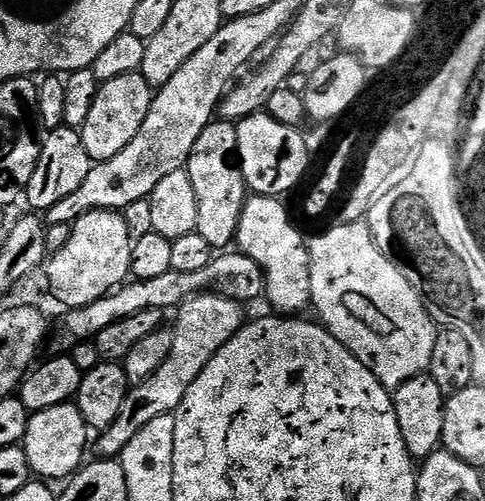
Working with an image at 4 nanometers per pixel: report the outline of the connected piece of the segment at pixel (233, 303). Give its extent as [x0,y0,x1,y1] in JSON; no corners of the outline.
[95,292,245,459]

